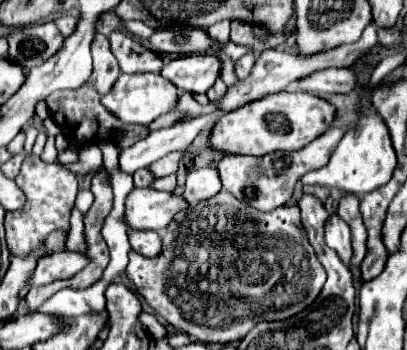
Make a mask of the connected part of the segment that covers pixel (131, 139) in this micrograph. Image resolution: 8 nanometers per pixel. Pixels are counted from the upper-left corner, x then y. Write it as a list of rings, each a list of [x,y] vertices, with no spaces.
[[[97,33],[95,39],[93,39],[93,73],[91,73],[89,81],[81,89],[73,89],[73,91],[65,91],[65,93],[51,93],[45,99],[55,123],[63,129],[63,133],[67,133],[65,137],[69,141],[73,141],[77,145],[99,143],[105,137],[115,137],[119,133],[119,129],[123,129],[125,137],[121,141],[121,149],[125,149],[125,147],[133,145],[135,141],[139,141],[141,137],[147,135],[143,125],[123,125],[121,121],[117,121],[99,101],[111,89],[111,85],[115,83],[119,73],[121,71],[119,71],[117,59],[113,57],[113,53],[109,49],[109,39],[105,35],[101,35],[101,33]]]

